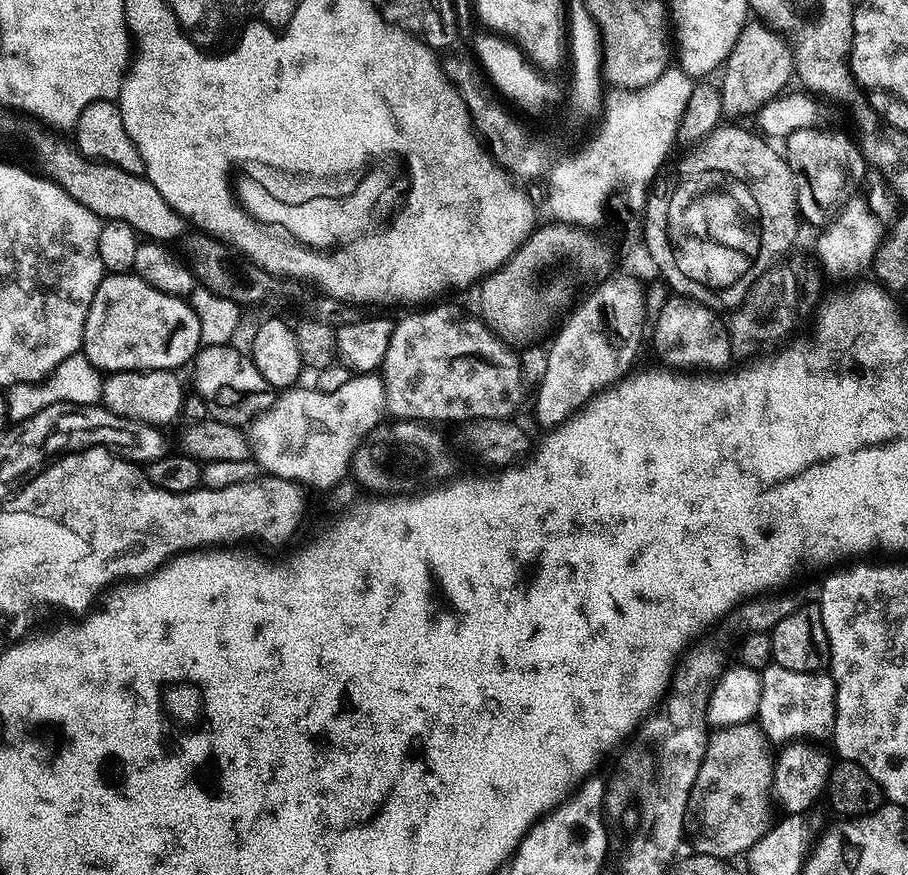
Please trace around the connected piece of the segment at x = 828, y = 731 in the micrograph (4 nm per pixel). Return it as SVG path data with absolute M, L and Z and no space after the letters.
M769 663L760 672L760 701L756 720L760 731L773 745L827 741L834 730L835 717L836 683L827 671L799 672Z

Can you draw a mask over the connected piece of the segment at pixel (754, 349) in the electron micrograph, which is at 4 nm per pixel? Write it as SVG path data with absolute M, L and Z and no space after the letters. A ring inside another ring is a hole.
M777 266L771 269L769 272L764 272L762 278L758 280L755 284L755 286L751 289L751 291L748 292L747 297L745 300L741 301L740 305L737 305L736 308L734 308L730 313L730 320L728 318L727 321L727 329L728 329L728 334L729 334L729 340L731 340L731 352L733 359L735 361L739 360L746 360L742 362L748 362L751 360L748 360L752 357L755 356L756 353L759 352L760 348L766 344L770 344L772 342L778 342L782 339L784 339L786 336L790 335L795 324L798 324L798 318L795 314L795 309L796 309L796 304L798 302L798 297L799 297L799 277L795 276L795 274L788 268L784 268L785 266Z

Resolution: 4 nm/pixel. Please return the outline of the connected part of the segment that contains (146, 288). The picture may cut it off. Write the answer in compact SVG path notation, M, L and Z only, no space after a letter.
M131 271L116 272L105 275L104 280L98 286L98 290L94 294L94 302L90 302L90 310L86 314L86 326L84 327L84 343L82 345L82 353L91 362L94 367L99 368L104 374L113 372L153 372L154 370L180 370L184 363L191 361L196 353L200 351L202 345L200 343L200 323L198 322L198 314L194 314L191 303L187 299L179 296L171 296L162 290L158 290L154 286L150 286L150 282L146 282L143 278L133 274Z

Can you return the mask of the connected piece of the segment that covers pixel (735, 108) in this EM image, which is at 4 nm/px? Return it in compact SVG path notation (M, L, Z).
M750 20L739 32L738 40L734 44L734 50L729 54L724 63L726 75L720 81L721 98L724 116L740 116L743 112L757 111L762 105L772 99L776 99L788 87L788 82L795 75L795 58L791 43L778 30L772 28L760 20Z

